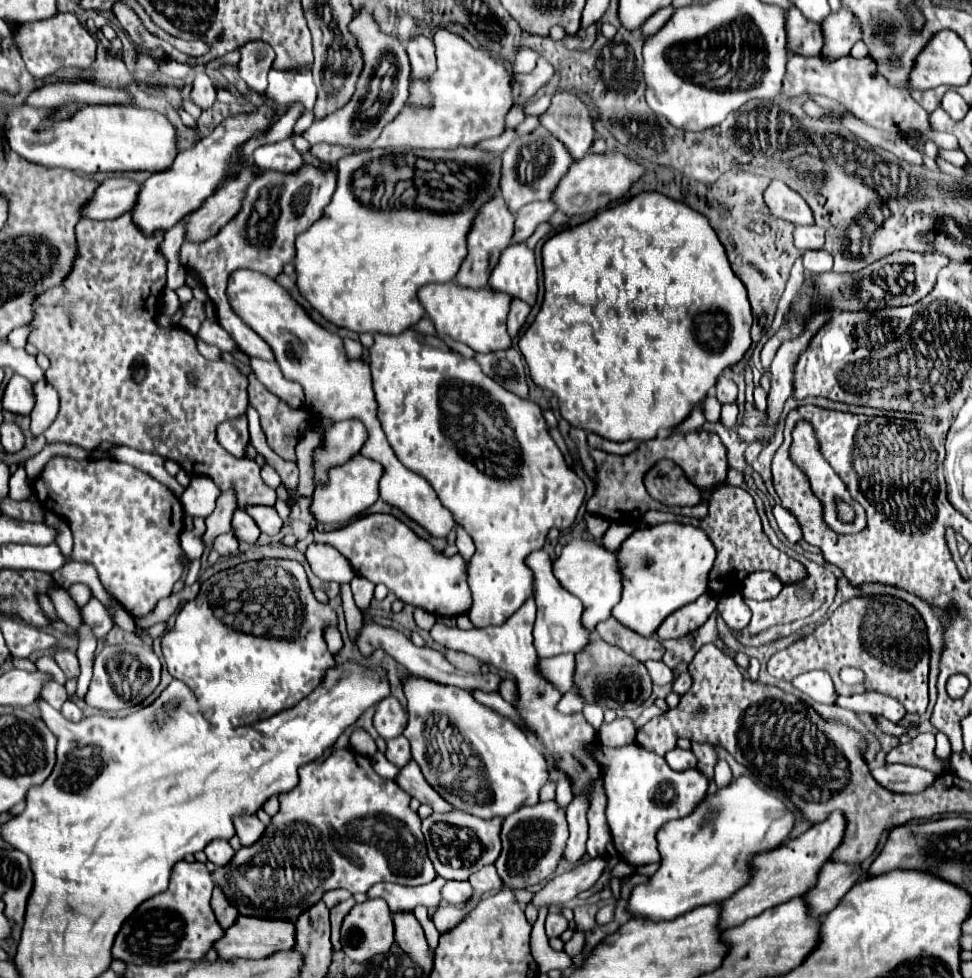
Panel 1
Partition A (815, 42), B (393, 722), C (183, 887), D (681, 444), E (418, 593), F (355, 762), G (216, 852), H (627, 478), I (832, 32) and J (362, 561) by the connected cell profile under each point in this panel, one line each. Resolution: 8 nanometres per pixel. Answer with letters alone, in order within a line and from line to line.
A
B
C
D H
E J
F
G
I

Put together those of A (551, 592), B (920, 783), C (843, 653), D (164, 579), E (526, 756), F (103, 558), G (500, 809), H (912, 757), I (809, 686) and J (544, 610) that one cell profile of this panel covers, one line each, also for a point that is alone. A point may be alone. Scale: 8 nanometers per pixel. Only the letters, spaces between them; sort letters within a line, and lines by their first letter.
A J
B
C
D F
E G
H
I

